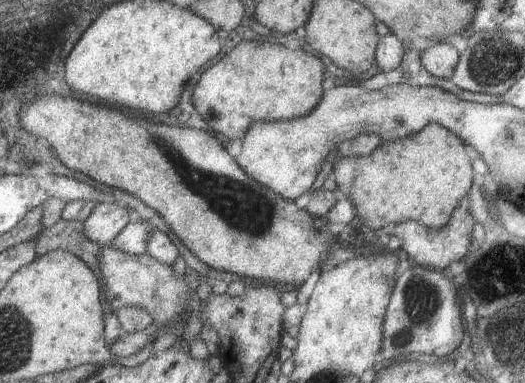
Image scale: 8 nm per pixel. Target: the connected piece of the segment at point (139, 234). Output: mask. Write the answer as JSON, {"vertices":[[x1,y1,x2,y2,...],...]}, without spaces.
{"vertices":[[136,218,122,230,122,233,110,245,134,255,146,254,154,230,154,224,150,221]]}

